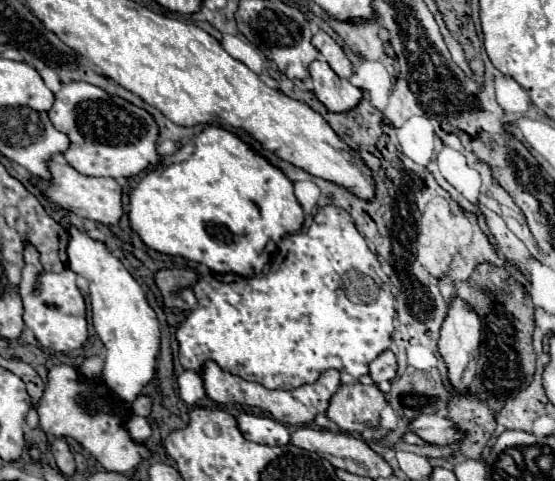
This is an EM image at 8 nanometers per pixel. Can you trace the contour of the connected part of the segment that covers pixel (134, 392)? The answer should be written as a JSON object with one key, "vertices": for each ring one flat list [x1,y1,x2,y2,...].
{"vertices":[[68,227,68,267,86,277,90,281,90,303,94,329,100,335,104,347,108,349,104,361,104,383,122,399,122,397,138,397,142,387,154,377,158,345,160,345,160,327,156,313,146,303,146,297,136,283,136,279,128,273,118,257,110,253,110,249,92,239,88,233,78,227]]}

